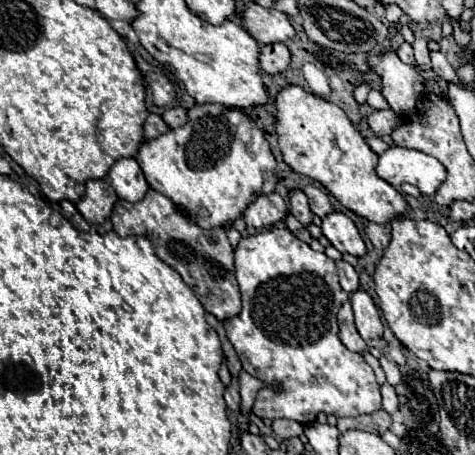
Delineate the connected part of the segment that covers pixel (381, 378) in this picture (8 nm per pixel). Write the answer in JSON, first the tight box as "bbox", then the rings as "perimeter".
{"bbox":[363,353,386,386],"perimeter":[[[363,353],[363,357],[365,358],[365,361],[371,366],[373,369],[375,375],[376,375],[376,380],[378,384],[381,386],[384,383],[386,383],[386,376],[385,373],[379,363],[379,360],[372,356],[370,353]]]}

